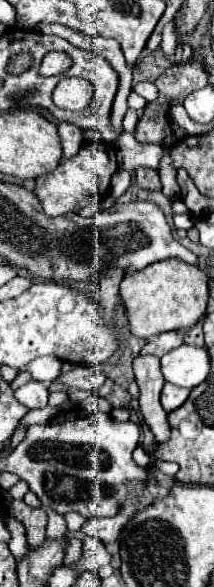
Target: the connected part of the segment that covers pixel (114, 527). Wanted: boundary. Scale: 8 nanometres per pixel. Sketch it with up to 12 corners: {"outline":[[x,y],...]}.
{"outline":[[136,501],[112,517],[88,519],[84,535],[98,537],[104,545],[118,539],[120,529],[138,511]]}

